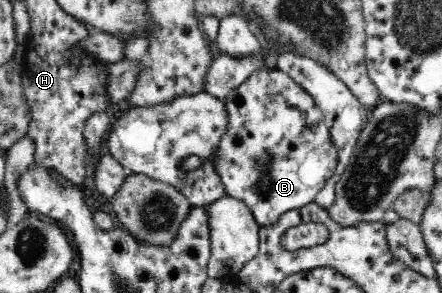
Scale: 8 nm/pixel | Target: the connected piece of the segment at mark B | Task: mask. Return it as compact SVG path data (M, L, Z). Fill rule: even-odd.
M278 68L253 70L240 86L233 88L224 99L225 129L217 140L214 154L207 158L221 178L226 194L241 200L258 225L274 226L280 216L314 202L316 194L334 174L338 164L338 147L332 141L322 109L314 97L298 85L291 75Z

